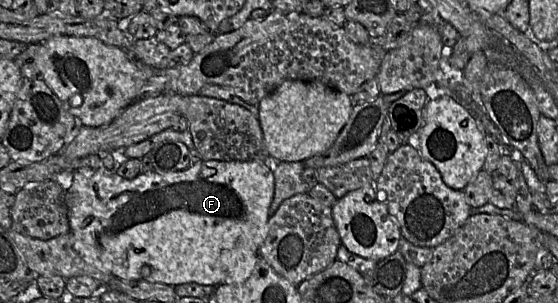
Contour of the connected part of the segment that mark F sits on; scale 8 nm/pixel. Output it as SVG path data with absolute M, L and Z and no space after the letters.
M273 160L266 161L200 161L185 170L167 173L140 173L134 179L125 179L106 169L80 167L74 171L73 181L65 192L70 232L74 238L75 251L89 264L114 277L131 280L145 280L150 283L164 283L176 286L184 283L197 283L217 287L221 284L244 282L253 271L259 257L259 248L263 243L269 221L269 207L274 196Z

